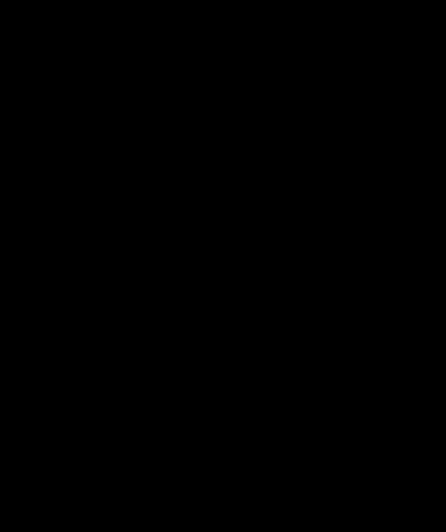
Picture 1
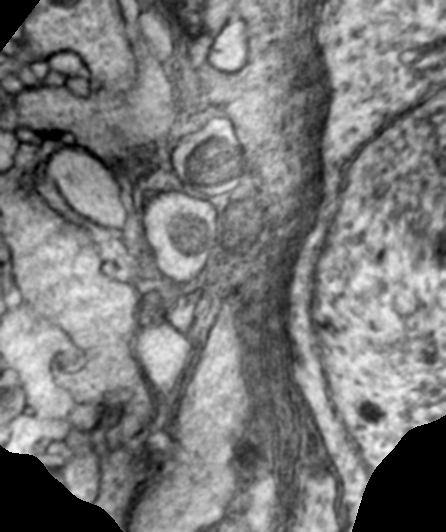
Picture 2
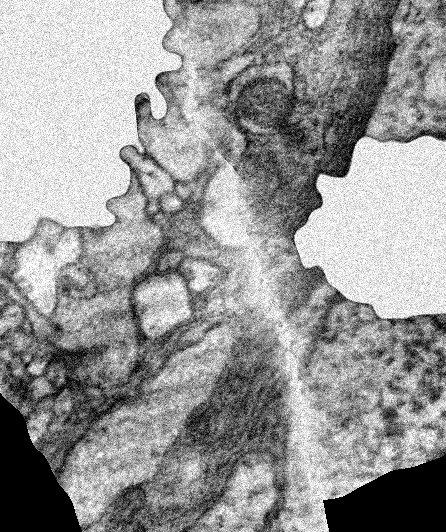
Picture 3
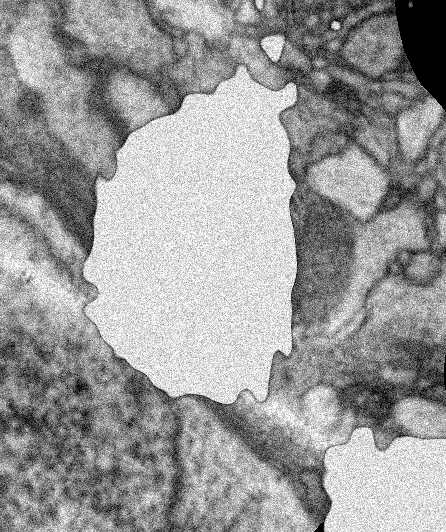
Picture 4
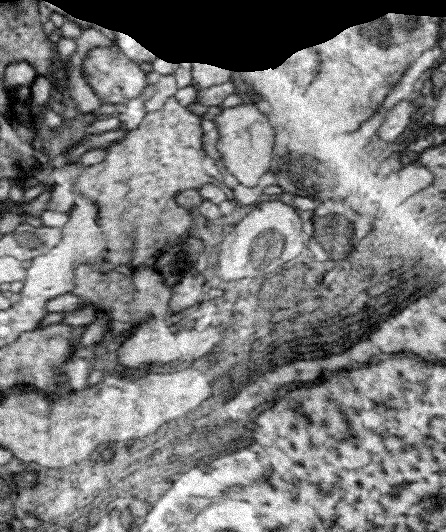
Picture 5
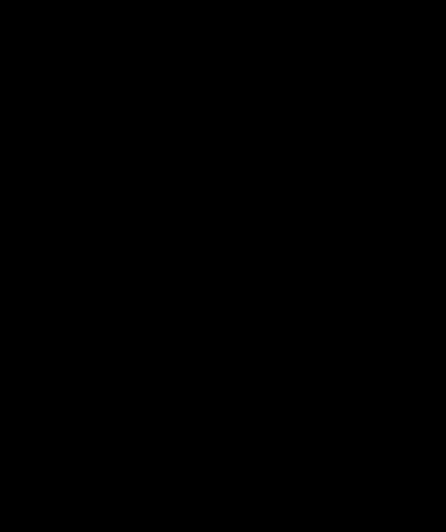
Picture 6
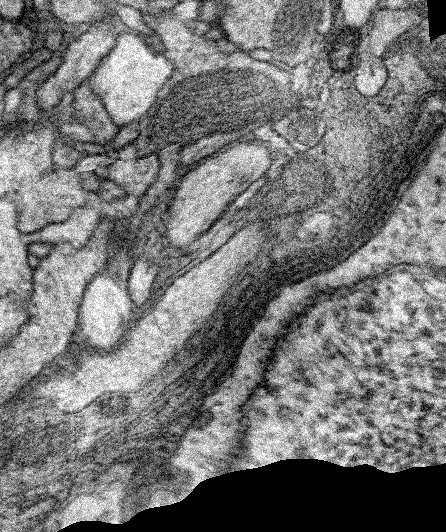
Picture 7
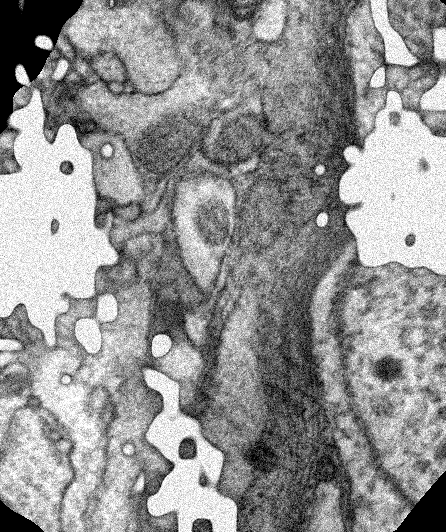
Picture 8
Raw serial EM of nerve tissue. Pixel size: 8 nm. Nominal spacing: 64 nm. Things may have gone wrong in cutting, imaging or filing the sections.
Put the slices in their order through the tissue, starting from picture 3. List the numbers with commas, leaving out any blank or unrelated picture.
3, 2, 5, 8, 4, 7

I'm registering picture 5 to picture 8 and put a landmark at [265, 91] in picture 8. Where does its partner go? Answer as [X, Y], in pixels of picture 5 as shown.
[373, 231]

